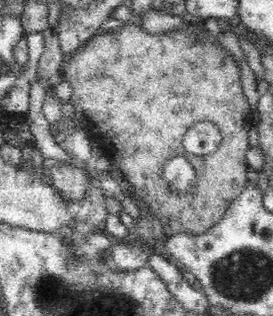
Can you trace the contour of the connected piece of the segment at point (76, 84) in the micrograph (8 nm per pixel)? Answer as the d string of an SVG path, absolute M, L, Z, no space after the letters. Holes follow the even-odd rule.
M132 22L127 23L125 26L121 27L118 31L110 31L105 34L99 34L93 36L87 43L79 48L75 53L72 54L72 58L68 65L62 72L62 77L68 81L72 87L72 94L70 96L69 102L73 106L78 106L83 110L83 114L86 118L86 124L91 126L93 134L98 139L103 155L118 167L124 179L131 183L131 191L134 192L137 198L141 201L145 201L147 205L150 206L150 211L152 215L156 215L162 223L164 235L171 236L175 233L190 233L191 235L199 235L209 231L213 225L217 225L221 221L221 217L225 215L228 207L233 203L233 200L245 189L250 182L247 180L247 173L249 173L250 167L247 164L246 151L249 151L249 139L248 131L254 123L252 118L251 109L249 108L249 103L247 102L247 97L243 94L243 87L241 86L241 72L240 67L238 67L235 59L230 55L229 51L223 49L219 44L212 45L212 43L204 43L203 40L197 38L197 34L192 31L192 29L187 29L187 31L181 31L175 29L175 31L159 33L159 34L149 34L145 32L141 26L136 25ZM199 121L211 121L215 123L220 128L221 136L221 150L216 155L206 156L194 156L192 157L189 152L185 152L182 145L182 138L186 135L186 132ZM176 155L185 155L187 159L190 160L193 167L195 167L195 172L197 172L197 183L195 189L187 195L179 195L176 193L174 187L170 185L163 179L163 166L168 159L175 157Z

